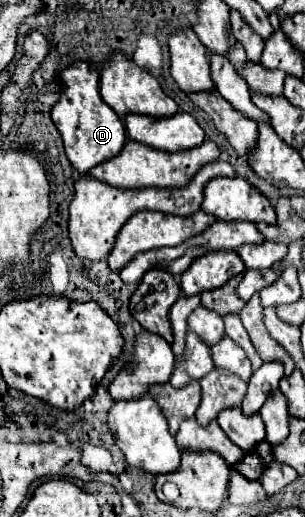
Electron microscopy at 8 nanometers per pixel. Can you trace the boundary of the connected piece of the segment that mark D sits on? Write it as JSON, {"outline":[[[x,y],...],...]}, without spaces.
{"outline":[[[87,61],[73,63],[61,75],[65,81],[65,89],[51,111],[51,119],[63,137],[65,153],[67,153],[71,165],[81,175],[85,175],[91,167],[99,165],[101,161],[105,161],[121,151],[121,147],[127,141],[125,125],[123,125],[121,117],[113,109],[109,109],[109,105],[105,105],[105,101],[101,99],[99,73]]]}

